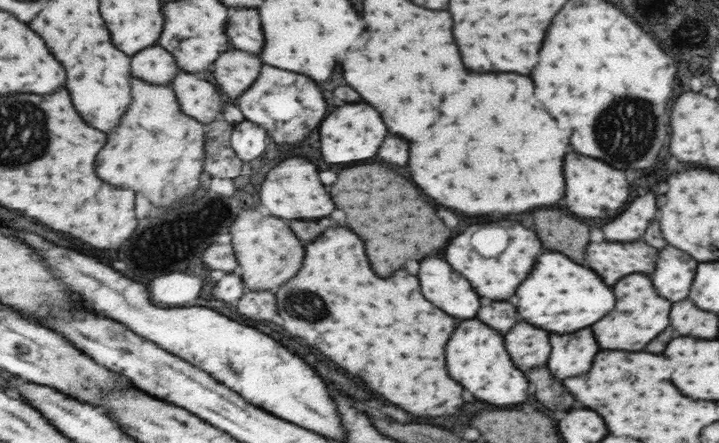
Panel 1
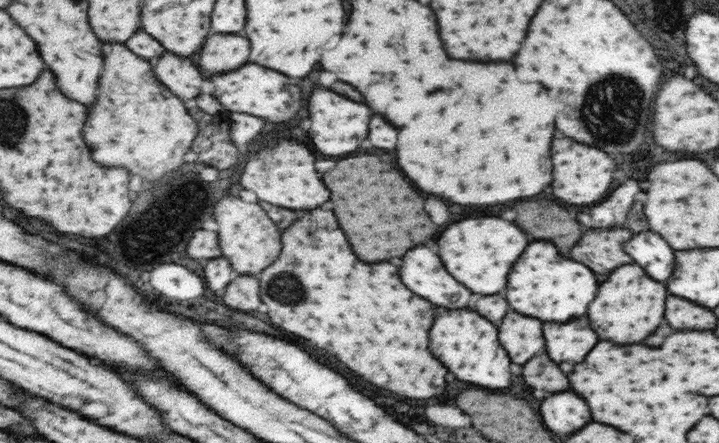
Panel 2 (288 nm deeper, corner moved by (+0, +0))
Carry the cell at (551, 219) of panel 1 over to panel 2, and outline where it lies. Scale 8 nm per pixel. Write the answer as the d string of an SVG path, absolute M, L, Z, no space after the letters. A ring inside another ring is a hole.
M519 202L513 206L515 224L521 224L533 238L549 240L569 256L571 246L579 240L583 228L565 208L553 202Z

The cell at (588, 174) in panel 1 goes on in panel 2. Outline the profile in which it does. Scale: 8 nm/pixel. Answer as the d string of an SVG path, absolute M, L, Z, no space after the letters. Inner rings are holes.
M559 138L553 144L553 182L551 192L555 198L563 200L565 204L575 206L591 206L605 200L611 192L615 162L601 150L589 148L585 144L577 144L567 138Z

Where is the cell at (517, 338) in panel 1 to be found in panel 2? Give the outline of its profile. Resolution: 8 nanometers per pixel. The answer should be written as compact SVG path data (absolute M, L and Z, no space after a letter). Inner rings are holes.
M507 312L501 324L501 344L513 356L513 364L525 364L543 348L541 322L529 316Z

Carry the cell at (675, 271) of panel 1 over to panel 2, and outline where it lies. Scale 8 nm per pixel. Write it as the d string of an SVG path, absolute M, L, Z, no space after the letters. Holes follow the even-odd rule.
M643 230L629 240L629 256L633 256L633 260L637 260L637 264L657 282L665 282L675 268L673 250L649 230Z

